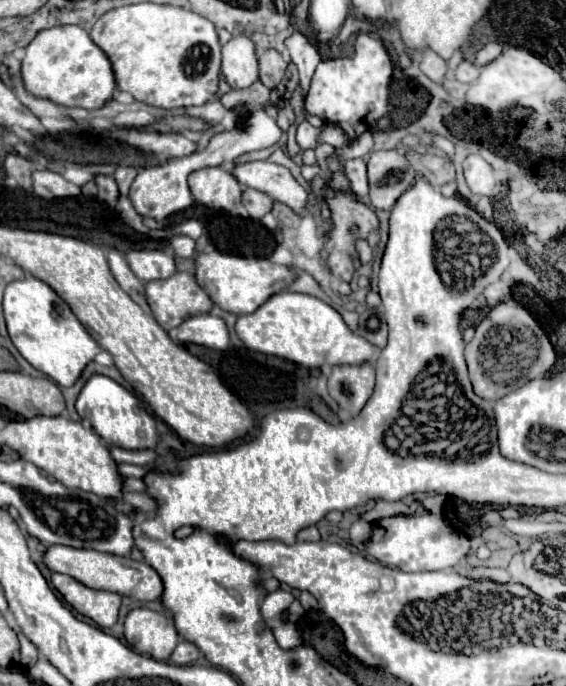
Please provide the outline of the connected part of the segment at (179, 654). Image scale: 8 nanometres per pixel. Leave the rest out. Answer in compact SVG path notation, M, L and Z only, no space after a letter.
M182 639L180 643L178 643L178 647L174 649L174 653L172 653L172 663L176 663L176 665L188 665L188 663L194 663L198 657L200 657L202 653L200 653L200 649L196 647L196 645L190 645L190 641L186 641L186 639Z

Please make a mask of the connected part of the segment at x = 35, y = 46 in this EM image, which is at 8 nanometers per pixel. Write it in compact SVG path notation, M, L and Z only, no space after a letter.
M58 25L38 33L38 37L34 37L26 47L20 73L28 93L64 107L98 109L116 89L108 57L78 25Z

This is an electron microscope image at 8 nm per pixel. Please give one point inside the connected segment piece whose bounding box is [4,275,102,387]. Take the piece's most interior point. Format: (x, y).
(48, 335)

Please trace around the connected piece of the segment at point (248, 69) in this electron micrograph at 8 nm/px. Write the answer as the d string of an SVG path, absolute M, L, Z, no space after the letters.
M232 37L222 47L222 75L232 89L248 89L258 79L258 59L250 39Z

